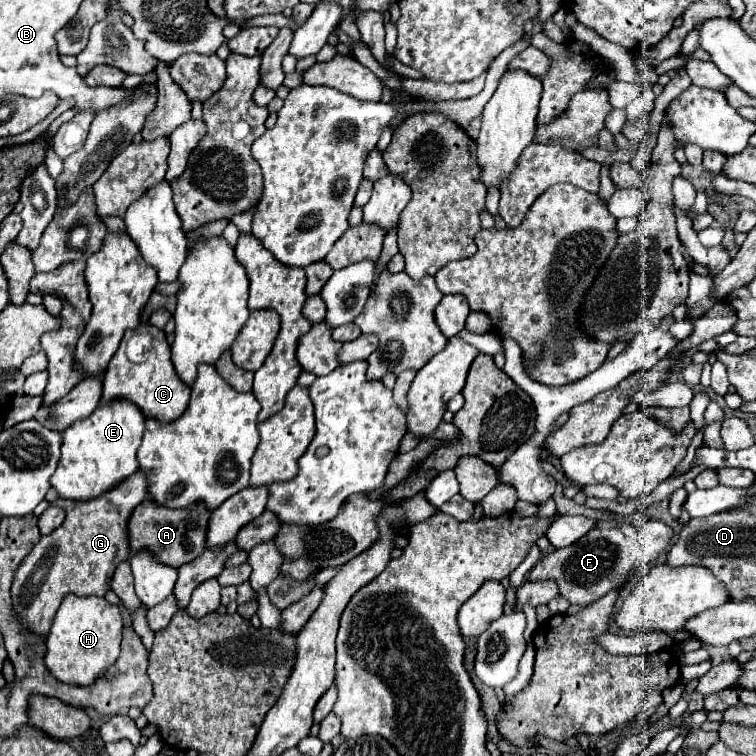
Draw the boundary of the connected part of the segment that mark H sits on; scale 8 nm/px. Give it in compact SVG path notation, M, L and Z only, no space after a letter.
M65 596L59 606L51 632L47 636L47 670L63 684L89 686L111 668L119 656L119 644L123 634L121 612L105 598L97 596Z

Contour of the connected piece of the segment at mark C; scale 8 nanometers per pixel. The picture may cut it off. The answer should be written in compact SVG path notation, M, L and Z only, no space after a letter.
M141 324L137 328L137 332L141 334L151 334L153 336L153 346L155 346L155 354L151 354L149 360L145 360L145 364L133 364L127 356L125 350L121 350L125 346L127 336L123 338L119 350L115 352L115 356L109 362L109 368L103 376L103 398L101 402L111 402L111 400L129 400L135 406L139 406L139 410L147 416L147 418L155 418L159 422L175 422L187 408L189 404L189 394L191 388L185 386L171 362L171 350L169 344L165 340L165 332L151 326L151 324Z

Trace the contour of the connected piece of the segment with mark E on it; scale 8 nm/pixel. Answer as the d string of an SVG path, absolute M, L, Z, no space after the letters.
M111 402L111 406L99 404L89 418L69 426L63 432L59 466L51 476L51 484L59 498L85 502L119 486L123 478L139 470L137 448L141 446L143 432L145 418L129 402Z

